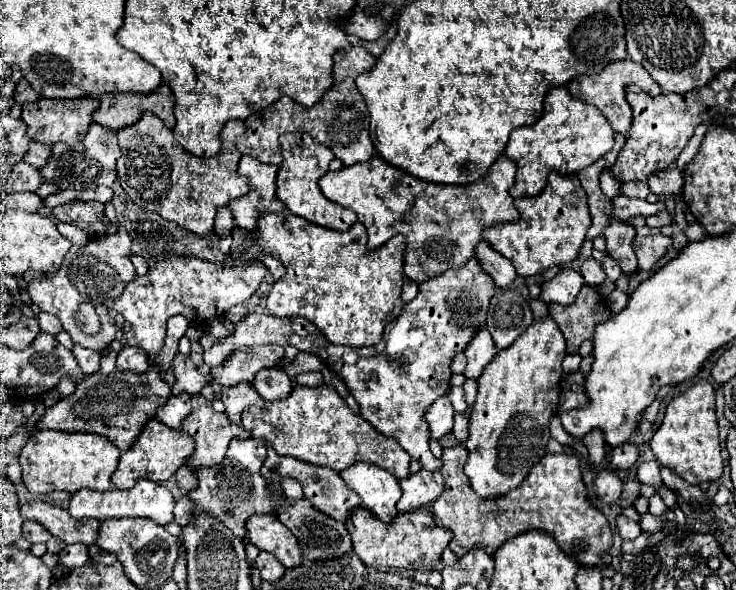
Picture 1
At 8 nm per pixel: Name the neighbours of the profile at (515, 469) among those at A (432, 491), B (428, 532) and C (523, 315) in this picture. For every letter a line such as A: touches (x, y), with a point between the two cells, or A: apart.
A: apart
B: apart
C: touches (518, 336)

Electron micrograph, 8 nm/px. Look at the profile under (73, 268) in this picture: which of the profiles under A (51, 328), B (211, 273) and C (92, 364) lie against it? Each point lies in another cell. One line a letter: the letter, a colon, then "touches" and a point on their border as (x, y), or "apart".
A: touches (55, 316)
B: touches (123, 289)
C: touches (88, 348)

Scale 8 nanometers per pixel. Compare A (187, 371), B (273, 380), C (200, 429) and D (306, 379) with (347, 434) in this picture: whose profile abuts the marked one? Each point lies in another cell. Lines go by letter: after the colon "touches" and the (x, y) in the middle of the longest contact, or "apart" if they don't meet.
A: apart
B: touches (284, 398)
C: touches (245, 430)
D: touches (309, 387)

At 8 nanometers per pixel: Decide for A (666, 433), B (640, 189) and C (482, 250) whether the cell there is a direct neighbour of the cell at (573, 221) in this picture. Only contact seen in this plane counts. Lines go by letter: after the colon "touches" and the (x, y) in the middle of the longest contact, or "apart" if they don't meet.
A: apart
B: apart
C: touches (501, 255)

